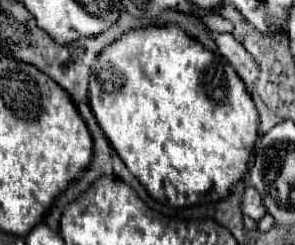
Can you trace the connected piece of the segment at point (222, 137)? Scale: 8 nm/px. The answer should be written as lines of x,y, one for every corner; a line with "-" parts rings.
178,25
134,29
130,33
124,33
112,45
108,45
104,49
104,53
100,53
100,57
96,59
96,65
94,65
94,71
90,77
88,101
90,101
90,107
98,119
104,135
112,143
118,157
124,161
128,171
142,183
142,187
148,191
148,195
160,203
172,203
178,197
178,207
183,208
197,205
200,203
200,197
203,197
202,201
204,200
206,203
222,201
232,193
232,189
244,179
244,175
248,171
248,161
254,155
254,145
256,145
256,137
258,137
258,123
260,123
256,105
254,105
244,81
238,79
234,67
224,57
214,55
208,49
204,49
198,41
188,37

